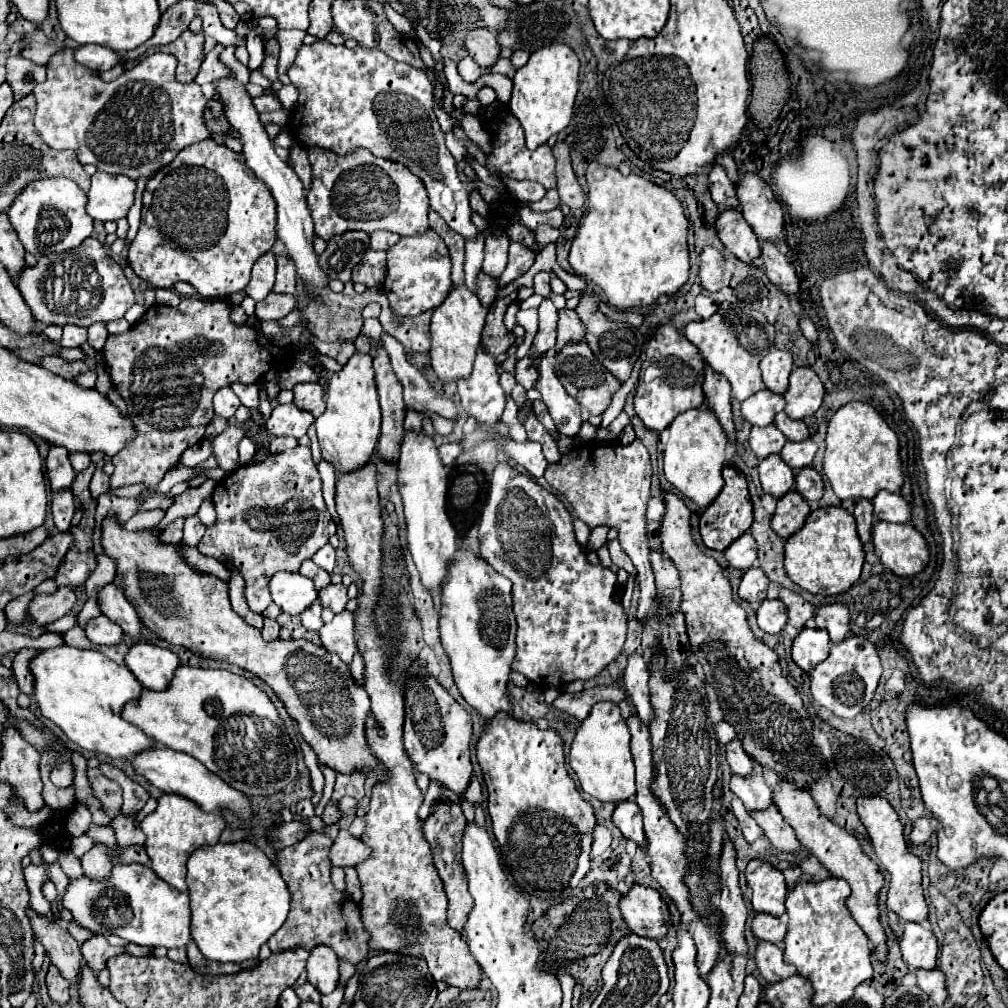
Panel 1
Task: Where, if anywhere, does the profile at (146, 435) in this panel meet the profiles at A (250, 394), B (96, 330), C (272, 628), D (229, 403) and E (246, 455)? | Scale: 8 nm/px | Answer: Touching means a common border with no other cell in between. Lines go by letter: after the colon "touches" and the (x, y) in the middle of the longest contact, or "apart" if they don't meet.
A: touches (245, 384)
B: touches (105, 343)
C: apart
D: touches (214, 394)
E: apart

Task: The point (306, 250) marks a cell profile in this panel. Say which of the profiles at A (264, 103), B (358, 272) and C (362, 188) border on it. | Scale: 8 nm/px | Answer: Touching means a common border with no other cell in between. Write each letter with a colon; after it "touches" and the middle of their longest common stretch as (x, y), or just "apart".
A: touches (255, 105)
B: apart
C: touches (309, 212)

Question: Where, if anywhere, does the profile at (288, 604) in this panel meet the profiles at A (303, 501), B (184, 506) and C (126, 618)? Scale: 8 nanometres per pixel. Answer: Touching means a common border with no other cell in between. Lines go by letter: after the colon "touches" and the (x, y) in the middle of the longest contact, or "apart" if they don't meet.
A: touches (271, 579)
B: apart
C: apart

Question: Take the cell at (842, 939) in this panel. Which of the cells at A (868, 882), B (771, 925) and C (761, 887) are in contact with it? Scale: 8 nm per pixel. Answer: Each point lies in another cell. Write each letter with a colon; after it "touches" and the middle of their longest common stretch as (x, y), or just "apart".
A: touches (849, 909)
B: touches (785, 933)
C: touches (785, 901)

